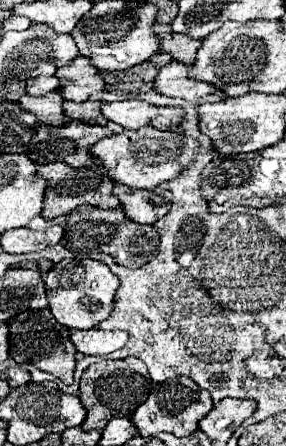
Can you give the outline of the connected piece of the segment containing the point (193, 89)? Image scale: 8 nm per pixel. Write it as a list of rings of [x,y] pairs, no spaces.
[[[172,60],[170,64],[166,64],[158,72],[158,78],[156,78],[152,90],[158,94],[164,94],[164,96],[184,98],[188,102],[196,102],[198,98],[212,94],[216,88],[206,84],[206,82],[200,82],[200,80],[190,80],[188,78],[188,66]]]

